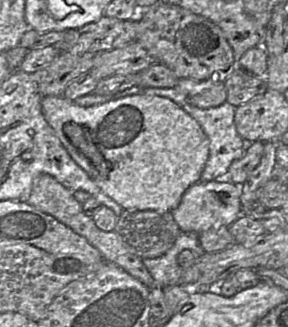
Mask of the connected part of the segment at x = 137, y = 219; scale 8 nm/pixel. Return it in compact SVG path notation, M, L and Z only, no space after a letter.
M123 210L114 231L118 233L131 253L141 259L154 259L165 254L182 232L172 211Z

